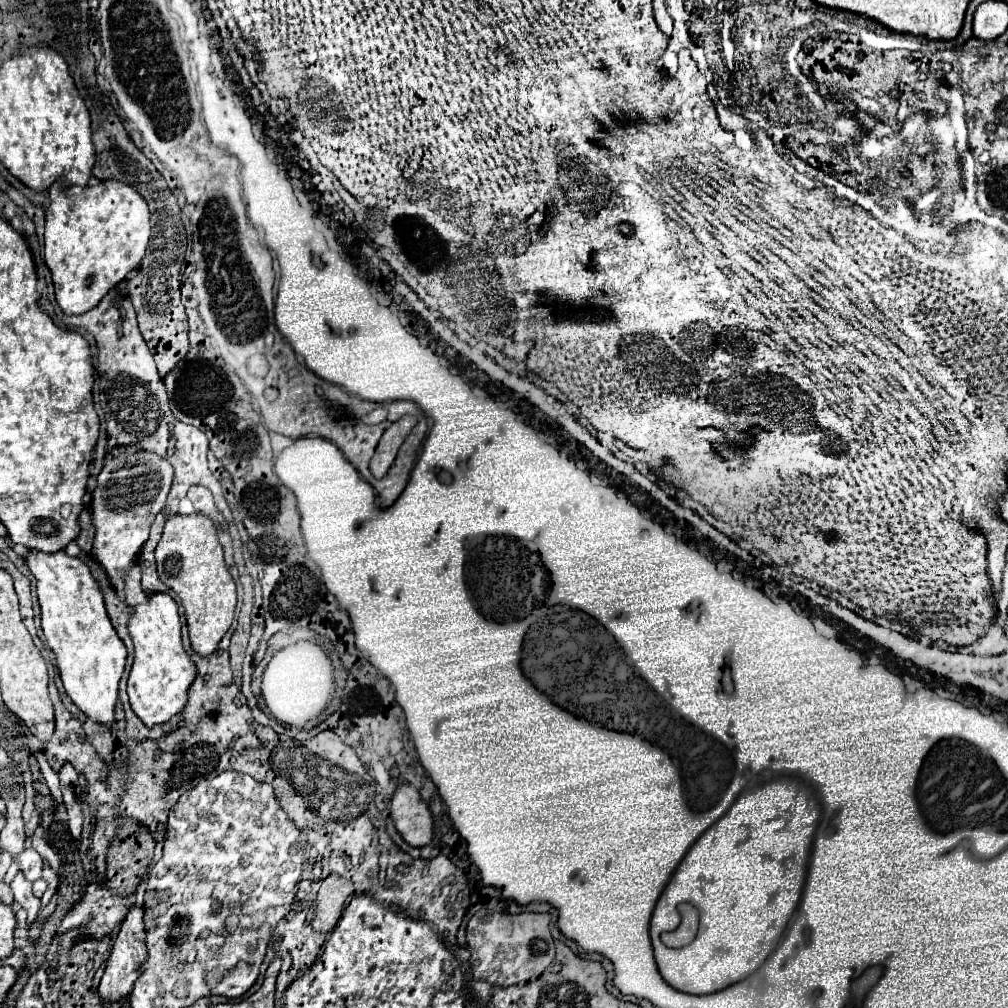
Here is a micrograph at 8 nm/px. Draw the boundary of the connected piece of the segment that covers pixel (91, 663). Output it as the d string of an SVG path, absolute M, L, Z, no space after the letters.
M28 550L26 564L36 578L42 630L56 654L66 694L90 720L110 726L128 652L110 624L98 582L80 558L70 558L64 550L56 554Z

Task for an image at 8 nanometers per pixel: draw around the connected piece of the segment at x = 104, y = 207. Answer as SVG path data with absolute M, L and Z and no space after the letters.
M104 180L100 182L98 186L70 186L70 188L64 188L60 182L52 184L50 188L50 206L46 208L46 232L44 232L44 260L52 272L52 280L54 280L54 288L56 288L56 300L60 304L60 308L66 312L66 314L82 314L94 306L100 304L100 300L106 296L106 292L110 288L114 288L118 282L122 282L126 278L126 274L130 270L134 270L140 260L144 258L144 252L146 252L146 246L148 246L148 240L150 240L150 210L148 210L148 204L146 200L128 184L122 184L122 182L116 182L116 180Z

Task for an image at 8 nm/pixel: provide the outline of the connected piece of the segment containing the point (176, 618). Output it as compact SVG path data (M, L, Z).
M154 594L146 604L134 608L128 630L136 648L134 666L128 678L130 706L148 728L166 724L172 716L186 708L188 688L196 678L196 664L182 646L182 624L176 602L168 594Z

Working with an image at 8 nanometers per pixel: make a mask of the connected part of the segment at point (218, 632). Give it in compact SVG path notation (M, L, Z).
M198 512L170 516L156 548L156 566L160 580L182 600L194 652L200 656L212 654L222 636L230 630L236 610L236 584L224 564L224 552L214 522Z

